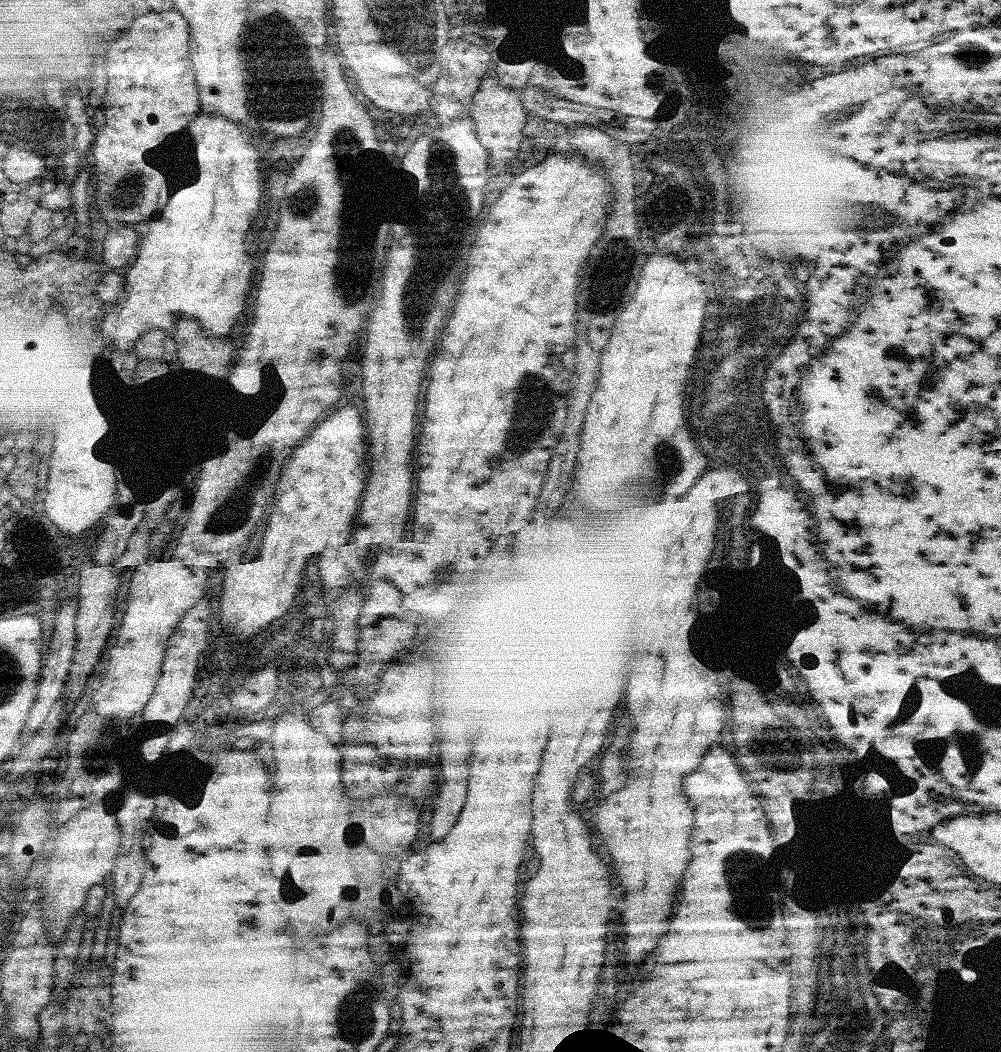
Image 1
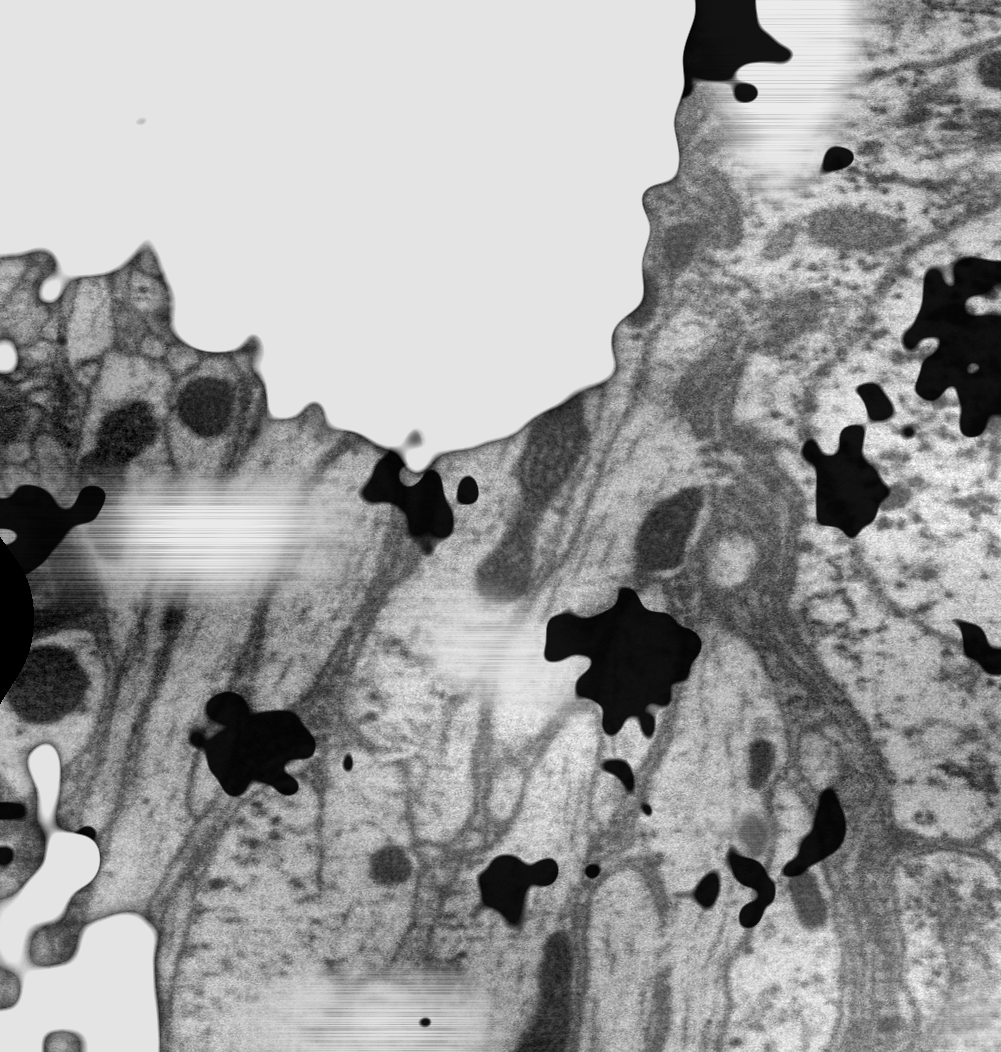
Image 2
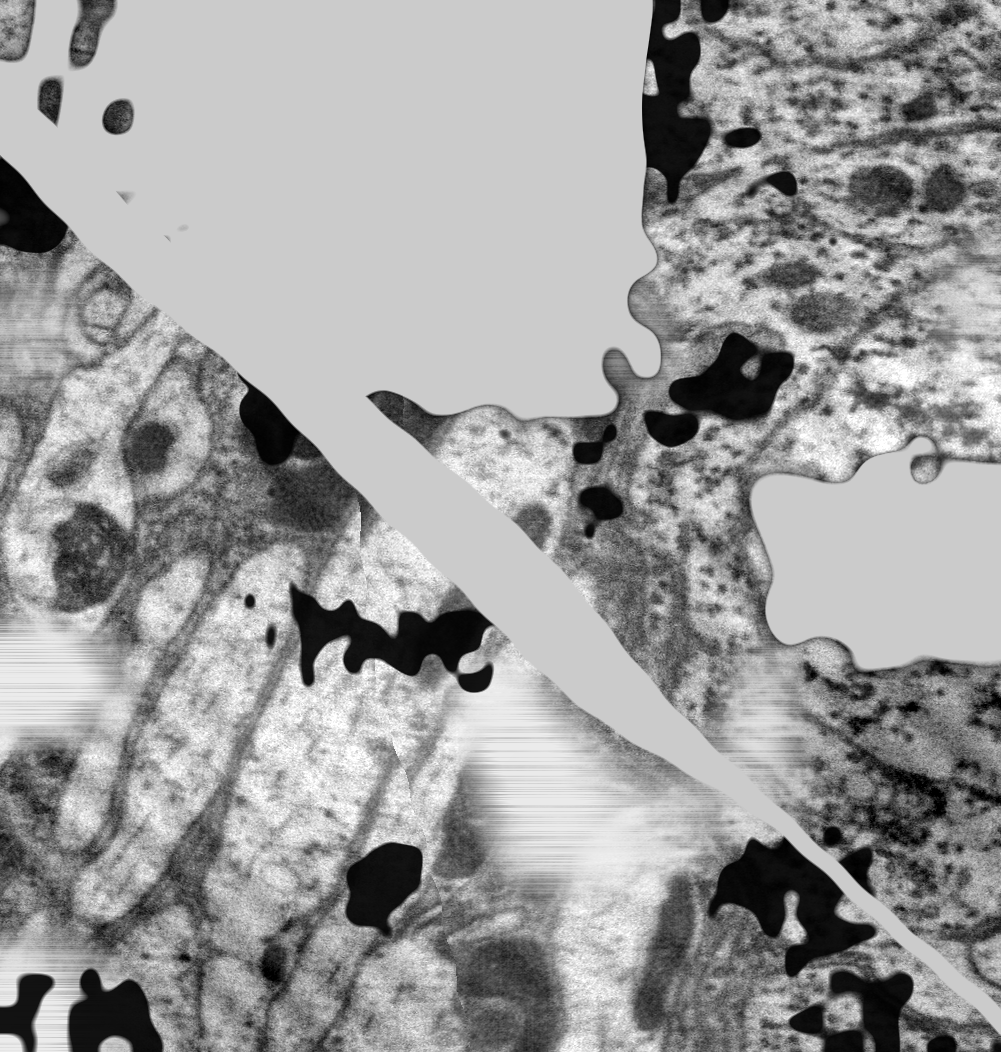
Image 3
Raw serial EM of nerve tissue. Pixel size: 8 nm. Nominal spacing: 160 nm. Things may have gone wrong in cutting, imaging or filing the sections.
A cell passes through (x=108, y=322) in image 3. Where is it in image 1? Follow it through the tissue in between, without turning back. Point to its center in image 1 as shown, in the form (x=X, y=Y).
(x=121, y=243)

